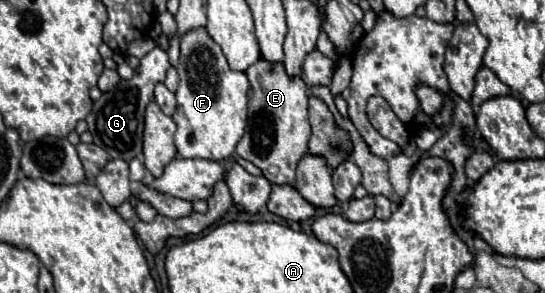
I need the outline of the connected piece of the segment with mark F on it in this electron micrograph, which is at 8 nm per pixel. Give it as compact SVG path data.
M205 29L189 31L181 37L179 57L179 87L177 109L173 121L177 123L175 147L183 159L211 159L223 161L235 153L235 145L241 141L247 125L247 97L249 81L245 73L231 71L219 45L207 35Z

